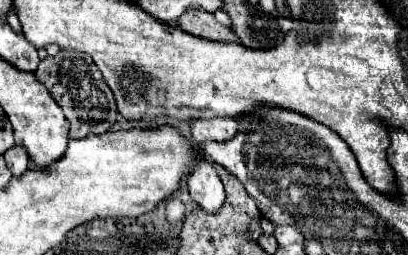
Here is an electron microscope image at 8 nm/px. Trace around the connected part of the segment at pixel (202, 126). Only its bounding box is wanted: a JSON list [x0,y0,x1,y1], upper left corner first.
[191,116,237,142]

